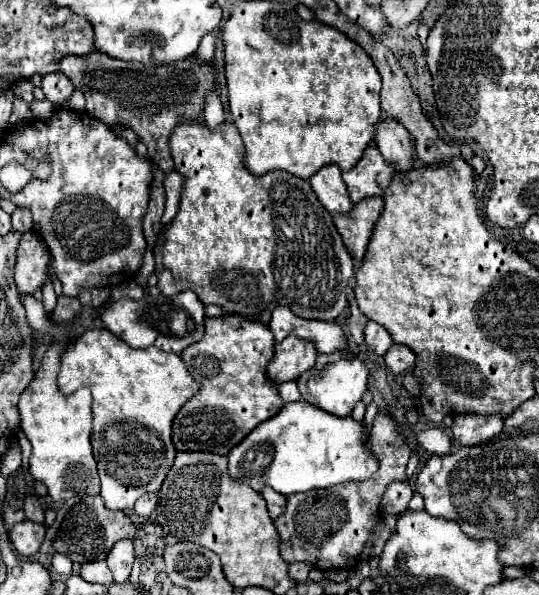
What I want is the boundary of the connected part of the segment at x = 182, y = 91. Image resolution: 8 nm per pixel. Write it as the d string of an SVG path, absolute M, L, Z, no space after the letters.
M92 51L84 57L66 55L60 61L60 71L74 83L78 91L86 97L86 111L100 119L102 123L112 125L116 131L120 123L128 129L132 129L138 139L146 145L148 157L152 163L152 183L150 183L150 203L148 211L144 215L144 235L148 245L156 243L156 237L162 229L160 217L164 213L166 193L164 193L164 173L170 173L174 169L174 161L170 157L168 137L172 129L182 121L194 121L204 117L204 97L210 89L214 89L214 67L202 65L196 61L196 57L188 57L184 61L158 67L158 65L144 65L144 63L128 63L120 59L112 59L104 53Z

